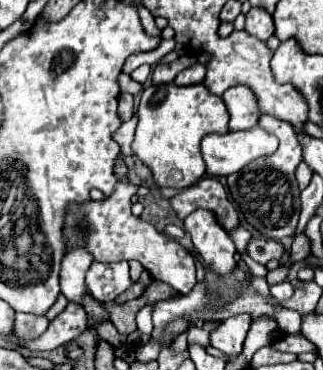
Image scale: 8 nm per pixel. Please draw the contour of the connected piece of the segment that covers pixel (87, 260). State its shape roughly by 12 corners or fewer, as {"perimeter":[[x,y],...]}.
{"perimeter":[[69,251],[61,261],[61,293],[75,303],[85,295],[93,257]]}

